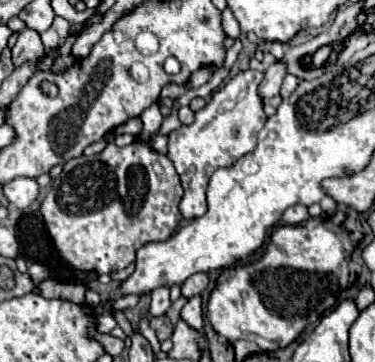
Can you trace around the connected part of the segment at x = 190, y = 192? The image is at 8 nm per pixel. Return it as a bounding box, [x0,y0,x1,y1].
[168,70,266,218]

